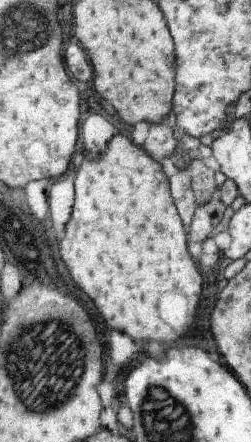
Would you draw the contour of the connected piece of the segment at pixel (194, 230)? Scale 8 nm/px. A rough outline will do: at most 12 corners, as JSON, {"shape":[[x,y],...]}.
{"shape":[[214,172],[215,192],[198,206],[189,239],[203,243],[222,221],[226,205],[219,190],[227,178]]}

